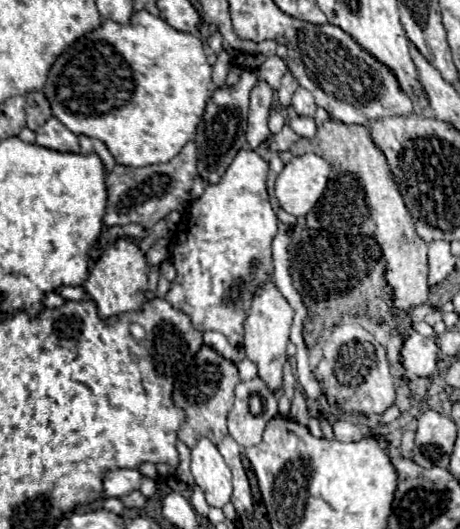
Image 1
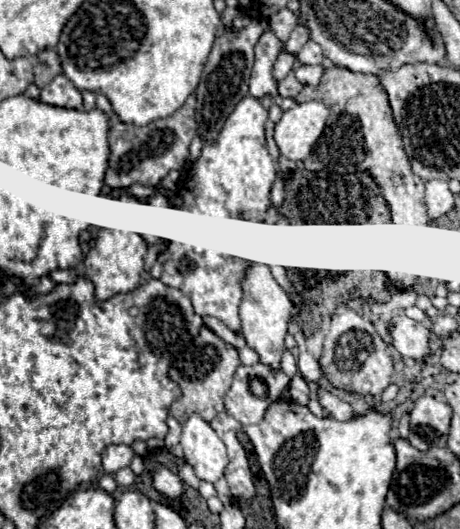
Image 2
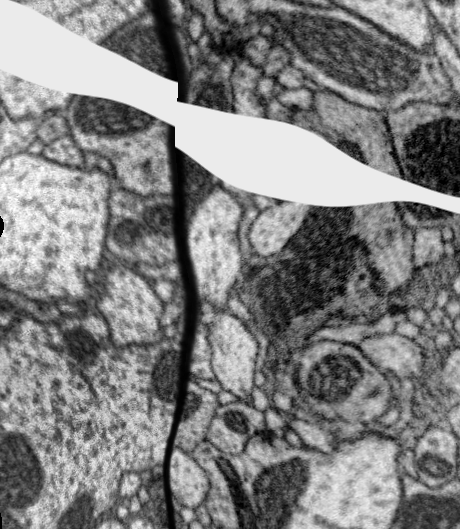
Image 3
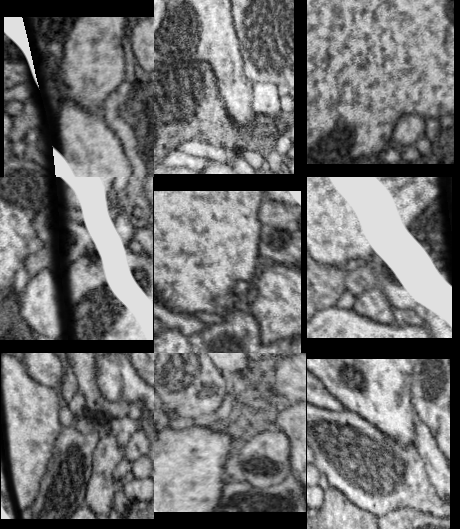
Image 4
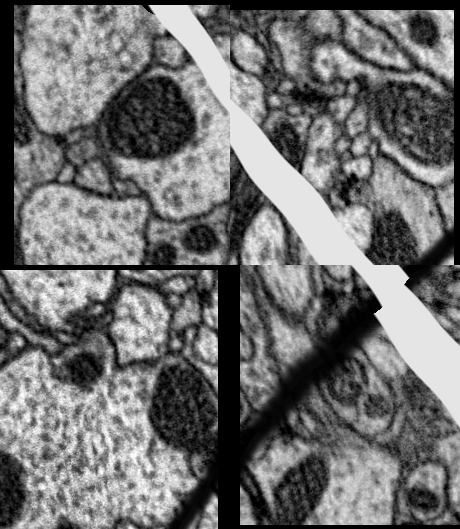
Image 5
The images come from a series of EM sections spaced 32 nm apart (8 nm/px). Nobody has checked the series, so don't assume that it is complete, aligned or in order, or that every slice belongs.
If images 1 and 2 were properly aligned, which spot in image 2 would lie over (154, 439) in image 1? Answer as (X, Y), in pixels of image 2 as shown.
(145, 414)

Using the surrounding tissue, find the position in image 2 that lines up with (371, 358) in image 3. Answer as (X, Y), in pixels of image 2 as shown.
(382, 334)

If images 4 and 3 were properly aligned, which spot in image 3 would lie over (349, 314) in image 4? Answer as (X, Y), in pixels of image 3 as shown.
(37, 158)

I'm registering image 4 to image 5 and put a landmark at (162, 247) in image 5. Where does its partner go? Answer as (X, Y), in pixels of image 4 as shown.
(277, 229)

